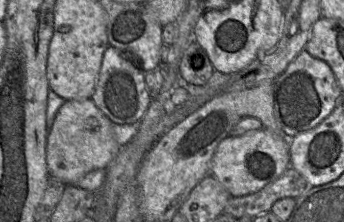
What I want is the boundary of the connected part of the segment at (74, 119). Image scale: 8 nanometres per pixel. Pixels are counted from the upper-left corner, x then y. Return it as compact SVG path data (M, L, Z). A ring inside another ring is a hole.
M92 99L65 101L47 135L46 160L50 177L74 185L89 172L106 169L121 149L114 137L113 125Z

